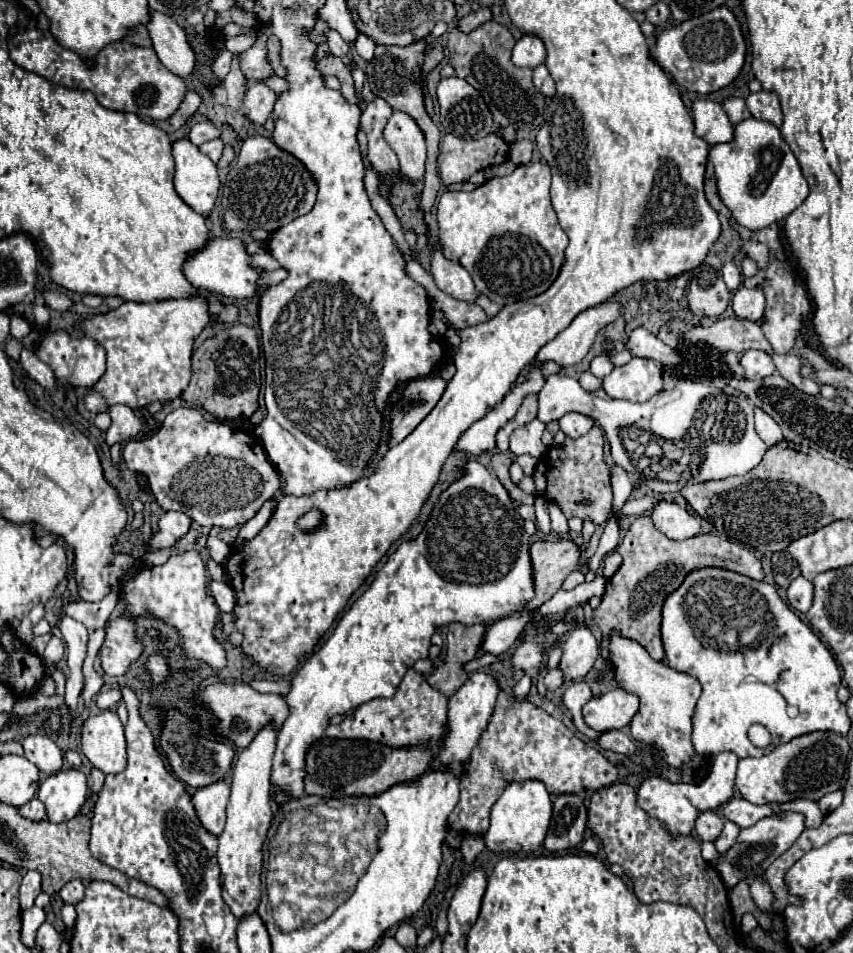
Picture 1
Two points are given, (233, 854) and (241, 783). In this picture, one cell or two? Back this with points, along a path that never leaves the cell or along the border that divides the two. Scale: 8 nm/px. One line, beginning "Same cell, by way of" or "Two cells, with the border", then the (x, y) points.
Same cell, by way of (245, 820)

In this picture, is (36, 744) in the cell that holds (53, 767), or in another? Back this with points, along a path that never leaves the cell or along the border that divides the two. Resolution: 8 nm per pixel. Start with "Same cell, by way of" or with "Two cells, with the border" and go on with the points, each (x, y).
Same cell, by way of (39, 757)

